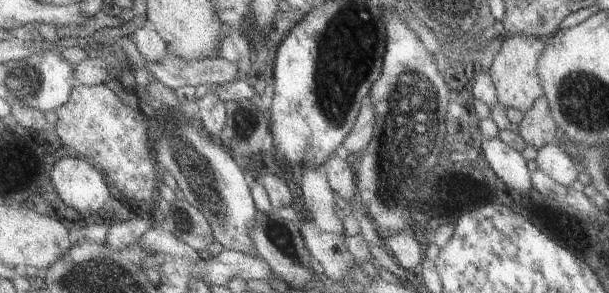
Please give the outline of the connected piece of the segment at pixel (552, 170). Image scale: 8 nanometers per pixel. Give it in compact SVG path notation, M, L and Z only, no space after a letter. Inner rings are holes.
M557 142L538 149L535 161L537 169L542 170L553 182L563 186L572 186L581 171L579 165L569 157L569 154L565 154Z

